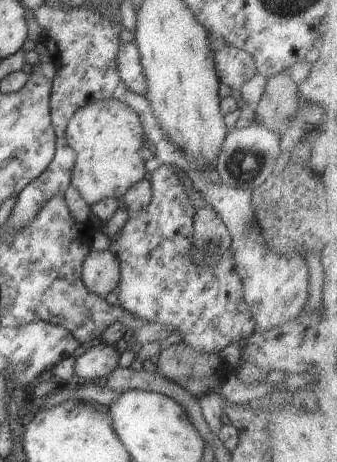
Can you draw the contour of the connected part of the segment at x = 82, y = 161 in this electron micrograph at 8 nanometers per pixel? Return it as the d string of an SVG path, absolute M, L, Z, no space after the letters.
M105 99L75 110L64 136L66 145L75 152L70 182L87 206L103 198L120 200L129 186L144 178L144 162L137 154L143 146L144 131L137 114L123 102Z

